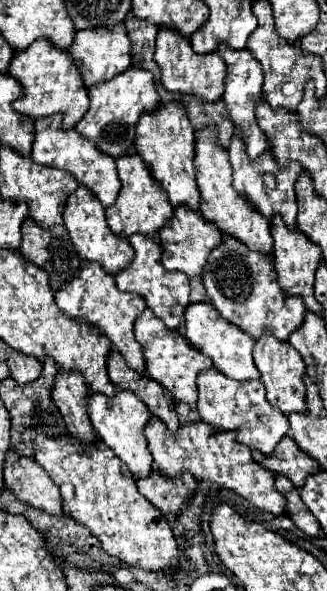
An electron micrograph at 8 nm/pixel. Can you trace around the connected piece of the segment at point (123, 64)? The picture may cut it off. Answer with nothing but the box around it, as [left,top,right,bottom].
[68,25,132,89]

